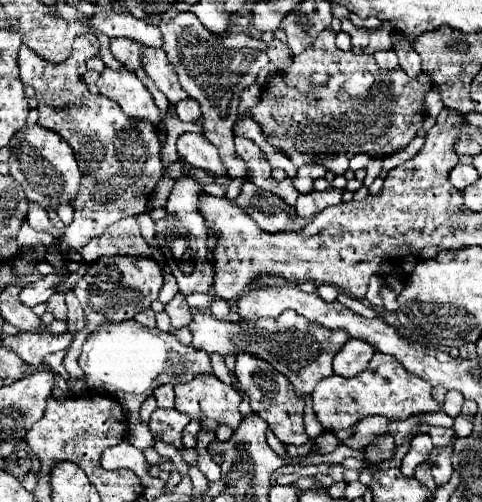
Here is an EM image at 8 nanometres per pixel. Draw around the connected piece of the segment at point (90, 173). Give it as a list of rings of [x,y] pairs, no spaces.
[[[80,34],[74,40],[72,56],[62,64],[42,62],[42,58],[26,46],[22,46],[18,52],[20,78],[24,86],[32,86],[36,90],[40,114],[38,124],[60,134],[68,144],[72,144],[72,152],[76,154],[80,172],[84,174],[84,182],[88,176],[94,184],[94,190],[86,190],[88,186],[82,184],[82,190],[70,202],[74,208],[74,222],[66,228],[66,234],[60,240],[62,254],[66,254],[68,248],[80,250],[114,222],[146,212],[150,192],[162,178],[160,140],[150,122],[136,122],[134,118],[130,128],[130,118],[124,116],[116,102],[96,98],[81,81],[82,78],[74,80],[76,68],[86,70],[86,60],[97,56],[100,47],[94,34]]]

